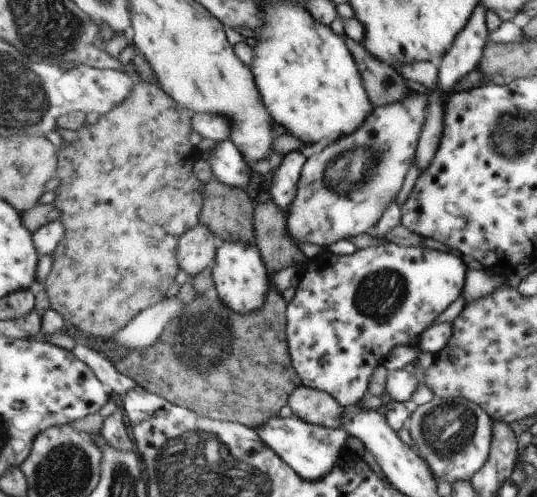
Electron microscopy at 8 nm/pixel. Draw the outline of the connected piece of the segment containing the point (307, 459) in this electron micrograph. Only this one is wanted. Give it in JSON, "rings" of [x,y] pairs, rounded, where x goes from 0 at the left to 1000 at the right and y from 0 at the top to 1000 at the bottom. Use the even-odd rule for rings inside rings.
{"rings":[[[547,833],[536,841],[514,837],[477,861],[484,885],[499,895],[512,913],[521,918],[566,966],[588,966],[624,936],[626,918],[642,895],[648,873],[637,859],[624,863],[603,861],[559,845]]]}

